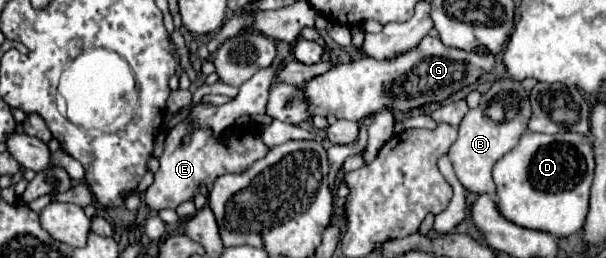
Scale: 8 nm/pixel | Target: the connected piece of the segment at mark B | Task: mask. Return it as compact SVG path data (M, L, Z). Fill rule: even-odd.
M503 78L503 80L497 80L481 98L481 104L475 108L475 110L469 110L463 118L463 122L459 124L459 136L455 140L455 144L451 146L449 150L449 160L453 164L453 170L459 178L459 182L465 186L465 190L469 192L475 192L475 194L495 194L495 182L491 178L491 170L495 166L495 162L499 158L503 158L509 150L513 150L519 142L519 138L523 136L525 128L527 128L527 122L531 118L531 104L529 104L529 98L527 98L527 90L523 94L519 94L521 98L521 106L519 106L519 112L511 118L511 120L503 120L503 122L493 122L485 110L487 110L487 104L491 102L493 96L497 96L499 92L513 92L513 84L519 84L519 82L513 82L509 78Z

